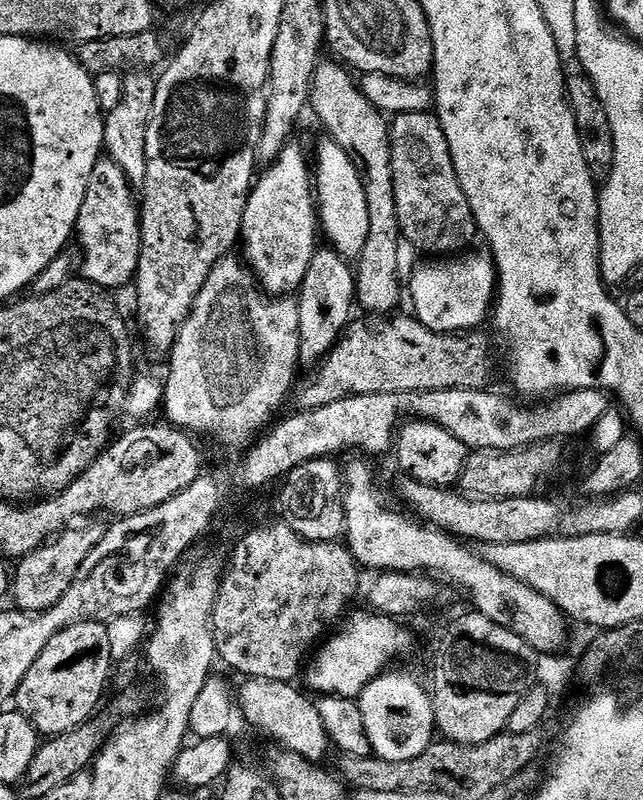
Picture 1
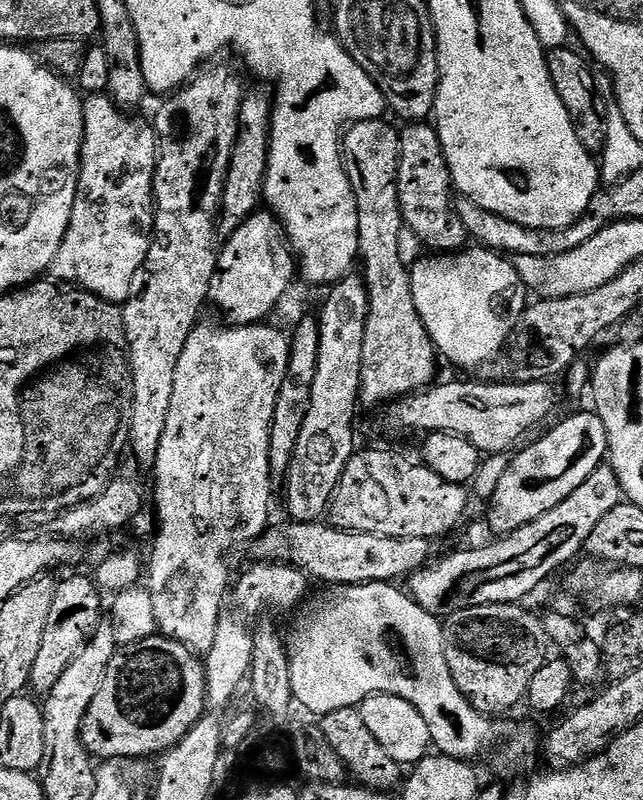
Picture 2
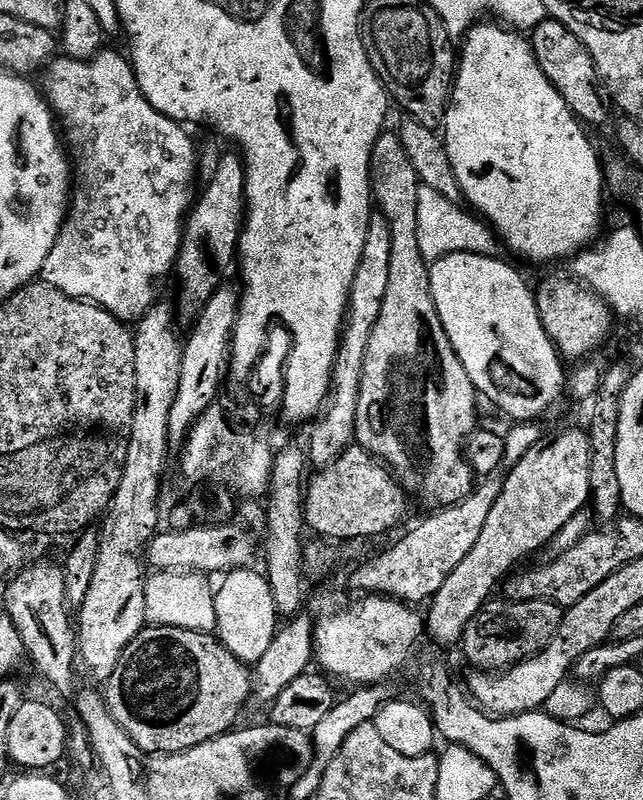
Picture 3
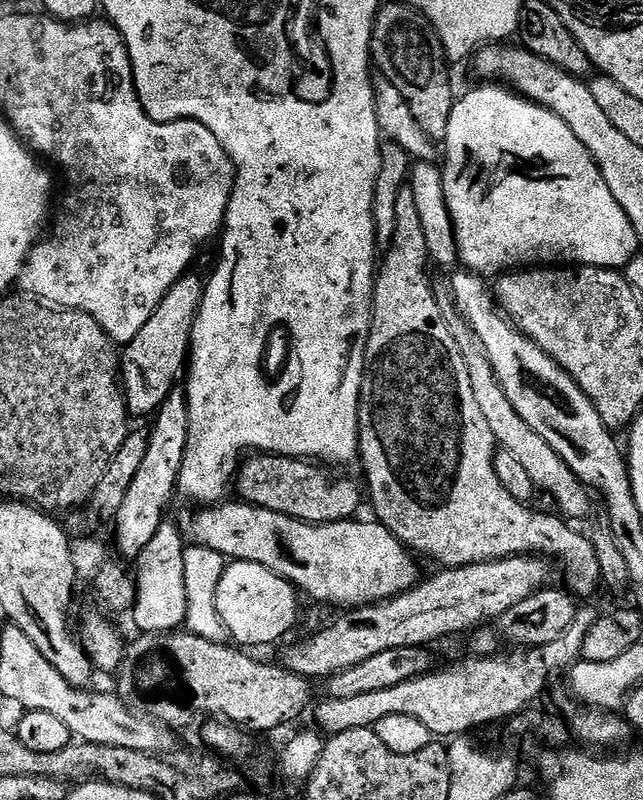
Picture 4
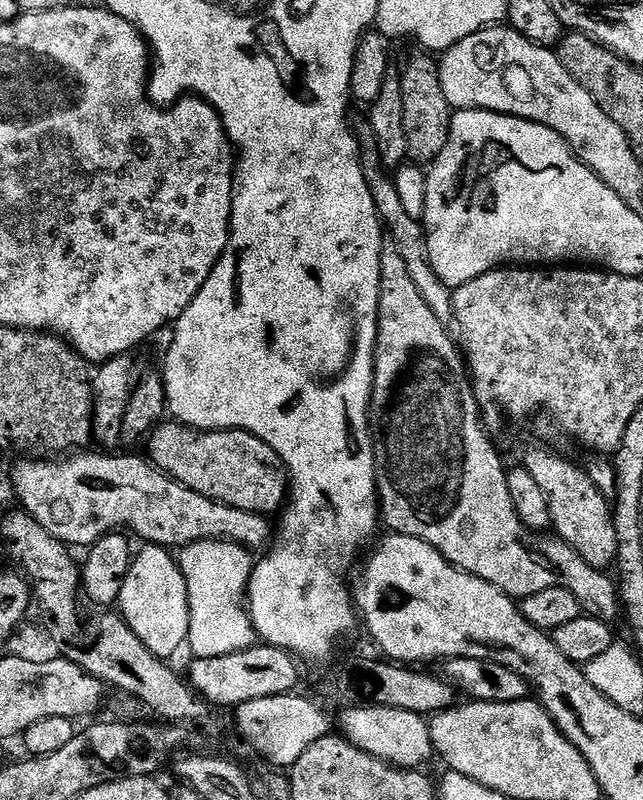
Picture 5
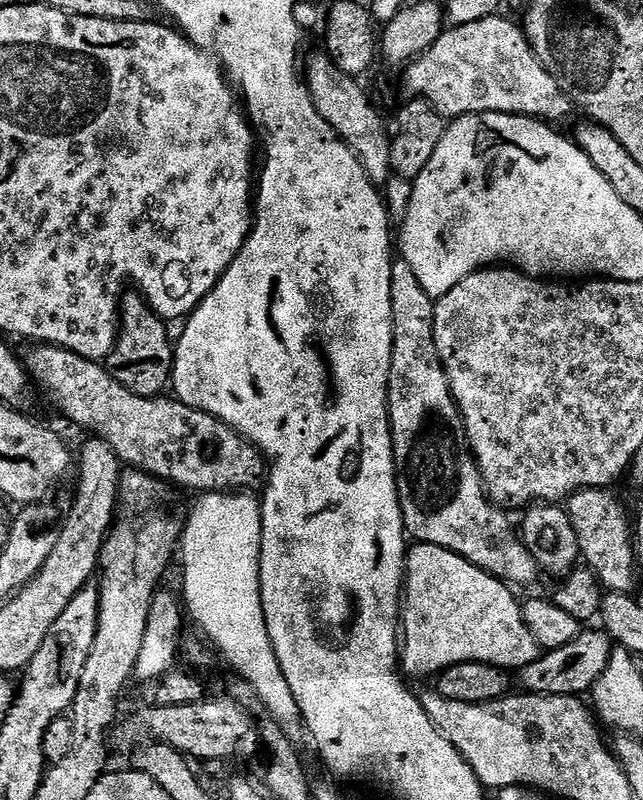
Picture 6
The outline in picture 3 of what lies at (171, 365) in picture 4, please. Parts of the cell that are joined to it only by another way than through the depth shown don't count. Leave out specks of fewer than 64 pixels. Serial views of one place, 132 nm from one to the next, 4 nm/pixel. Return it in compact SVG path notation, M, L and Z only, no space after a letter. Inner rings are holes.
M231 150L216 164L204 193L199 193L198 199L193 203L185 221L184 237L180 243L180 252L176 256L174 276L180 279L180 308L178 304L178 320L181 325L191 326L200 316L200 311L214 298L214 294L225 283L224 275L228 267L235 265L240 250L240 234L244 230L244 218L246 215L246 170L241 153Z

